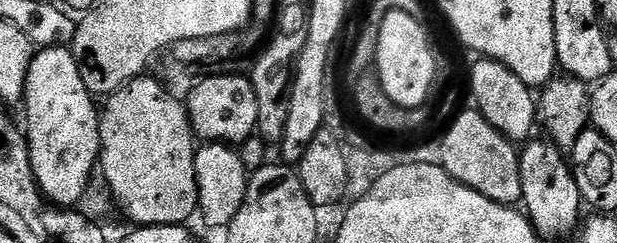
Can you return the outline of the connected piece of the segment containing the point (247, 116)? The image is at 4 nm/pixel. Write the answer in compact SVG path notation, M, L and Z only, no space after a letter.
M249 75L210 76L193 85L190 95L184 100L190 126L199 141L215 144L241 145L255 135L258 126L256 90Z

